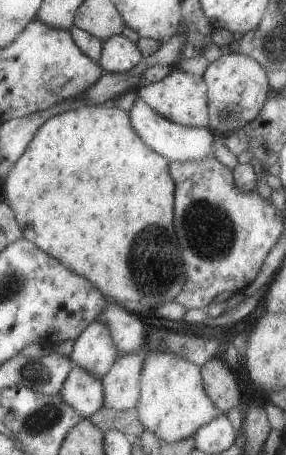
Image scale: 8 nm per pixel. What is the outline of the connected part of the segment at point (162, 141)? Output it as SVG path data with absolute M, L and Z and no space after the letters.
M139 98L128 112L133 129L137 135L153 150L166 157L170 162L195 162L215 158L215 134L212 130L189 127L165 119Z

